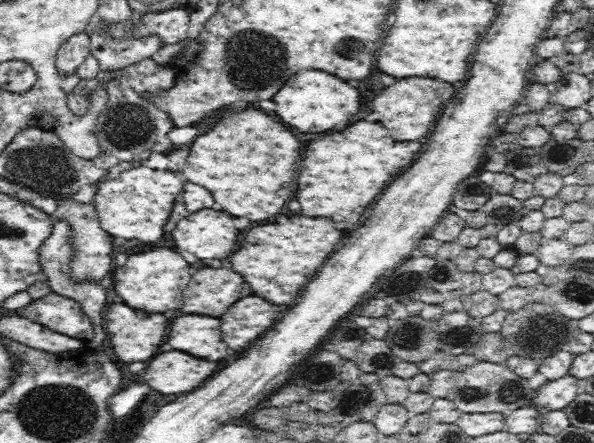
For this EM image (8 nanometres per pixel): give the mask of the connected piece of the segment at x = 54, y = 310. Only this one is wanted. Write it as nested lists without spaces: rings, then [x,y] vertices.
[[[50,291],[45,297],[31,299],[21,314],[70,338],[90,340],[94,336],[90,318],[82,310],[80,303],[54,291]]]

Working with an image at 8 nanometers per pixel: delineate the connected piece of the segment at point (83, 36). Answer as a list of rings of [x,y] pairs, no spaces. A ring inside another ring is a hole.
[[[86,31],[70,36],[57,52],[56,70],[63,76],[75,74],[78,66],[86,60],[87,54],[91,52],[90,45],[91,38]]]

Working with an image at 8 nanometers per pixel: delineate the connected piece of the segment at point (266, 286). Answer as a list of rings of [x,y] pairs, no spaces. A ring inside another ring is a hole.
[[[292,216],[286,224],[256,226],[246,234],[240,250],[230,256],[232,270],[244,276],[256,296],[270,300],[272,304],[294,302],[300,296],[300,286],[310,282],[336,250],[340,236],[342,234],[334,228],[332,220],[306,216]]]

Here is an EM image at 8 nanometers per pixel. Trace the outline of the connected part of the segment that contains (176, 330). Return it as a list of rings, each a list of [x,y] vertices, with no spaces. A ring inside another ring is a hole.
[[[180,316],[170,326],[168,344],[192,356],[220,360],[226,356],[226,344],[220,334],[220,320],[212,316]]]

